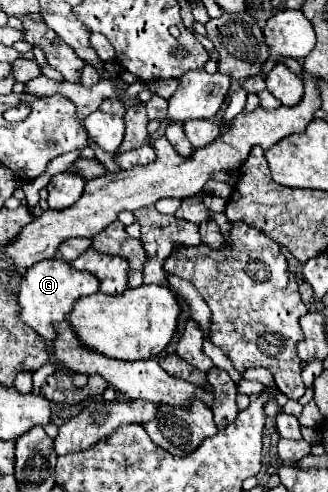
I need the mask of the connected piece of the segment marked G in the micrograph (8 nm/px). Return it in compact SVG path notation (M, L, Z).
M44 259L36 265L32 265L20 283L20 293L18 293L18 303L22 307L20 319L28 323L40 337L46 341L52 341L56 337L54 323L60 323L64 317L70 315L72 305L76 299L92 295L98 291L98 279L86 271L76 271L68 261L64 259Z

